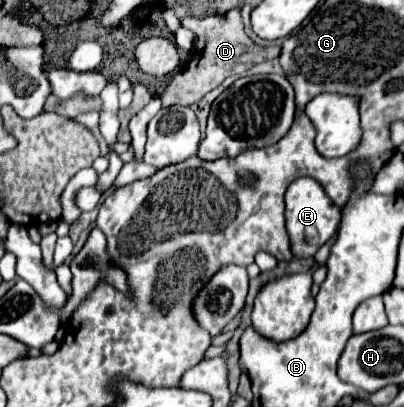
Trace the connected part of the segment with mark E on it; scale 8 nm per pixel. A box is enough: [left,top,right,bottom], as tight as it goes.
[285,178,341,258]

